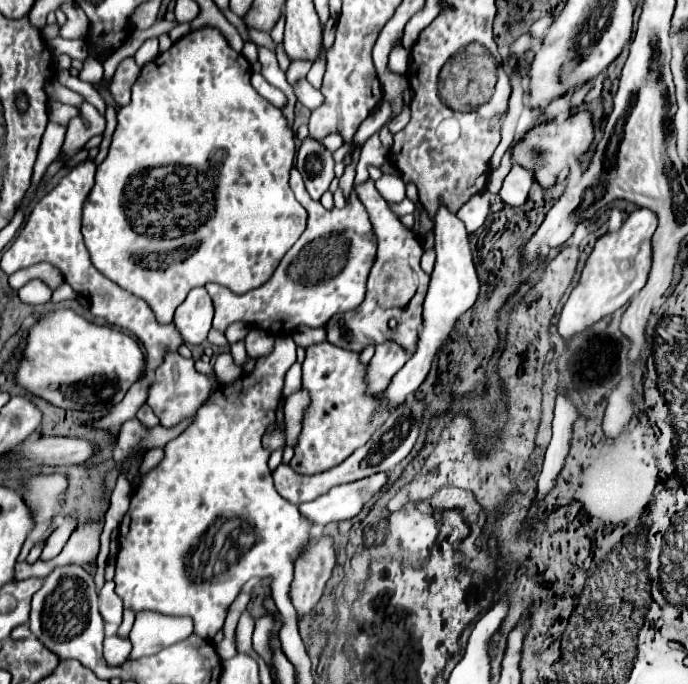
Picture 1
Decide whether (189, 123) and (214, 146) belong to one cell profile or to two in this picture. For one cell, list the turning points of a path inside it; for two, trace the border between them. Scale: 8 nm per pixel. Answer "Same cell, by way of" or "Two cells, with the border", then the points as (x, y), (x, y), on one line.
Same cell, by way of (188, 128)

